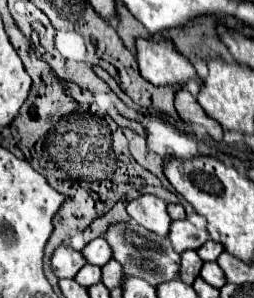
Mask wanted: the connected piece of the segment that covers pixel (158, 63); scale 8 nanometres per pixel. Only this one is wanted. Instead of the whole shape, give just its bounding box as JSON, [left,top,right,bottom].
[135,38,201,86]

